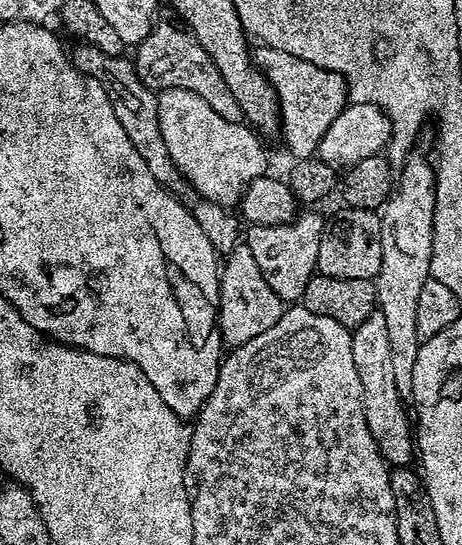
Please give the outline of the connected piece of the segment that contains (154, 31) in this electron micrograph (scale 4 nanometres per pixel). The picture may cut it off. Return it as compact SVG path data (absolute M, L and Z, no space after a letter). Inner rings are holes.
M159 19L150 29L150 33L142 39L141 44L137 45L135 52L138 53L133 53L132 59L138 77L155 90L187 88L188 91L195 92L193 95L197 99L206 100L208 106L212 106L212 110L220 114L220 118L237 124L243 123L240 102L232 98L232 90L228 90L228 82L220 78L220 70L216 70L216 62L210 60L208 50L204 50L204 46L196 42L189 28L170 20Z

